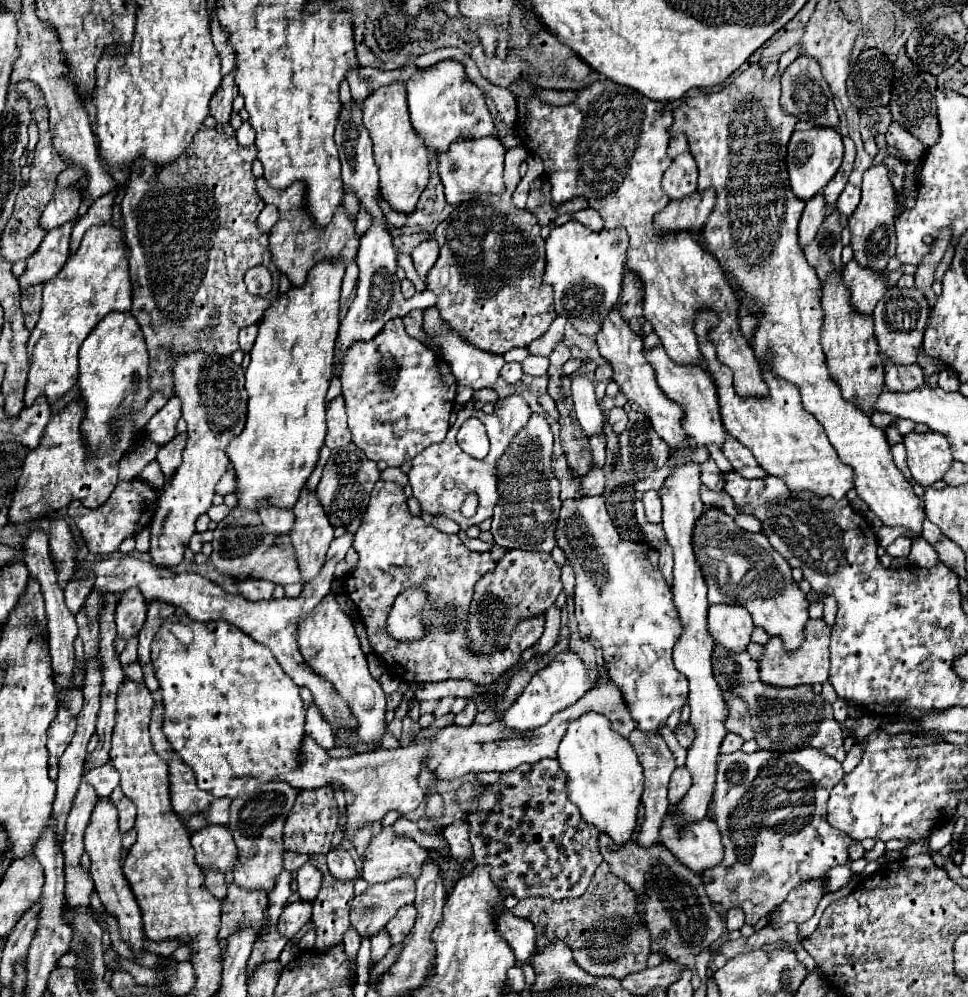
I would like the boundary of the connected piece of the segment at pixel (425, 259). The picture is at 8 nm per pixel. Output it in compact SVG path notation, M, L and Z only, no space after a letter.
M429 238L425 242L421 242L419 246L415 246L411 250L411 260L415 264L415 270L421 276L427 276L427 272L433 268L435 260L439 256L439 244L435 242L435 238Z

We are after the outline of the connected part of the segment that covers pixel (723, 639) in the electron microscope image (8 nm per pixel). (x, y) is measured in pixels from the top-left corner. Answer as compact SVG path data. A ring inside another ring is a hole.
M711 604L709 606L709 630L711 638L729 652L741 652L747 648L753 632L751 614L741 606Z

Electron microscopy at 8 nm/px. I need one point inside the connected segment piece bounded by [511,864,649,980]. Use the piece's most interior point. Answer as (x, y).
(607, 937)

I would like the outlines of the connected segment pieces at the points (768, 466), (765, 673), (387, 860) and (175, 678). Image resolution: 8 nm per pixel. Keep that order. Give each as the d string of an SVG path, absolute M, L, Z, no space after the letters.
M701 310L701 314L697 314L697 318L695 318L695 334L697 334L697 340L701 344L701 356L705 360L707 372L709 372L709 376L713 380L715 390L717 390L719 410L721 410L719 414L721 414L721 422L723 422L725 430L729 434L733 434L743 446L747 446L753 452L753 456L757 458L759 466L767 474L783 478L785 484L791 490L811 490L811 492L821 494L821 496L833 496L835 500L845 498L845 494L853 488L853 470L849 470L849 466L845 466L837 458L837 452L829 444L829 438L827 438L823 426L801 406L801 392L797 390L797 386L785 382L783 378L777 378L773 374L773 370L771 370L771 362L761 362L761 374L763 374L763 380L767 382L769 394L767 396L751 396L751 398L739 396L735 392L735 388L733 388L733 374L731 374L731 370L727 366L719 364L715 346L709 342L709 330L715 328L717 324L719 324L719 316L713 310Z
M809 620L809 626L805 628L805 642L801 650L795 650L789 654L787 650L781 650L781 638L769 638L769 642L763 648L759 662L759 676L761 682L777 688L793 688L799 684L823 684L829 678L829 626L823 620Z
M387 826L371 838L363 858L361 878L369 884L377 884L397 876L417 878L427 858L427 850L415 844L413 838L395 834L393 826Z
M225 620L193 622L193 642L187 646L179 644L171 628L163 624L151 646L151 662L163 694L163 734L177 756L195 772L201 790L235 798L241 790L255 790L257 782L267 782L285 774L287 768L299 766L297 756L305 736L303 700L299 686L281 670L269 648Z

